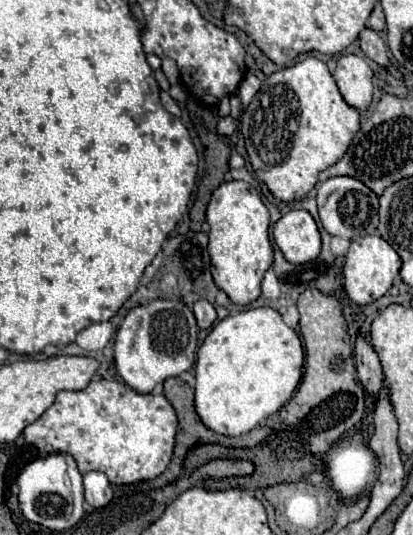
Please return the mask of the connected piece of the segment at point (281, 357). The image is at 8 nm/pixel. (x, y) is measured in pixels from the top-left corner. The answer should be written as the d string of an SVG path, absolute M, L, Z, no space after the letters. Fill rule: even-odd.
M258 307L228 315L212 327L198 349L196 413L208 429L220 435L244 435L292 397L302 377L302 365L304 351L300 337L282 321L278 311Z

